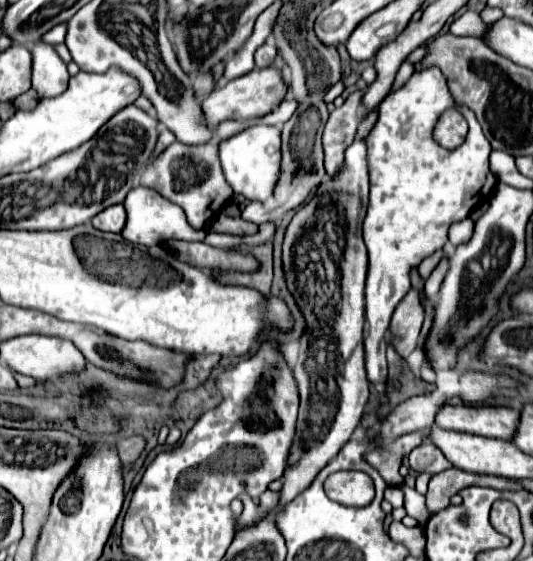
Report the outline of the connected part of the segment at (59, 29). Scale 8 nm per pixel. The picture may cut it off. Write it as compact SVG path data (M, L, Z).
M60 23L60 25L52 27L52 31L48 31L48 35L44 35L42 43L58 45L58 43L64 43L64 37L66 37L66 23Z

